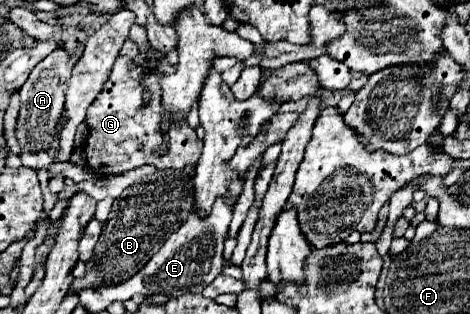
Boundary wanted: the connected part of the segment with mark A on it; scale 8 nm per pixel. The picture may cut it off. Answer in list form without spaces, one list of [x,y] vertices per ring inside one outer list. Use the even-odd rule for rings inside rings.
[[[65,48],[55,50],[53,54],[49,54],[47,58],[43,58],[31,72],[31,76],[27,78],[27,82],[23,84],[23,88],[19,90],[21,94],[21,110],[19,110],[19,120],[17,120],[17,138],[21,144],[21,162],[27,168],[39,170],[39,168],[49,168],[51,166],[51,158],[47,154],[49,146],[53,144],[53,134],[55,134],[55,126],[61,118],[63,112],[63,104],[65,104],[65,90],[69,86],[69,78],[71,78],[71,70],[77,64],[77,60],[81,58],[83,52],[79,54],[71,54]]]

